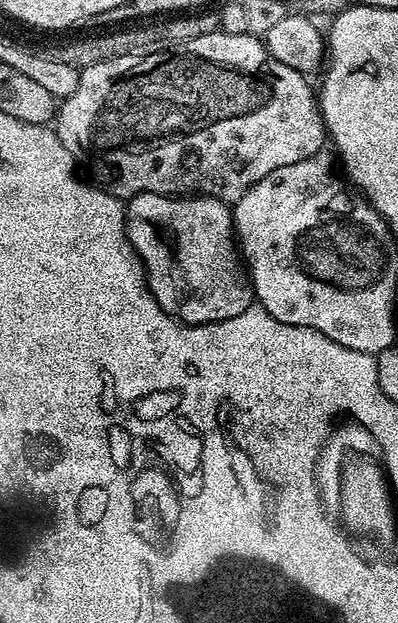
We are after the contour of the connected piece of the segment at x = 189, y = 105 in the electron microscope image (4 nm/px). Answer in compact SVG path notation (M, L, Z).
M217 29L167 51L103 59L83 68L78 89L62 100L56 112L56 142L66 145L73 160L85 163L121 201L145 191L181 197L208 195L235 205L266 173L317 155L325 146L318 95L308 82L290 65L274 61L263 38Z

